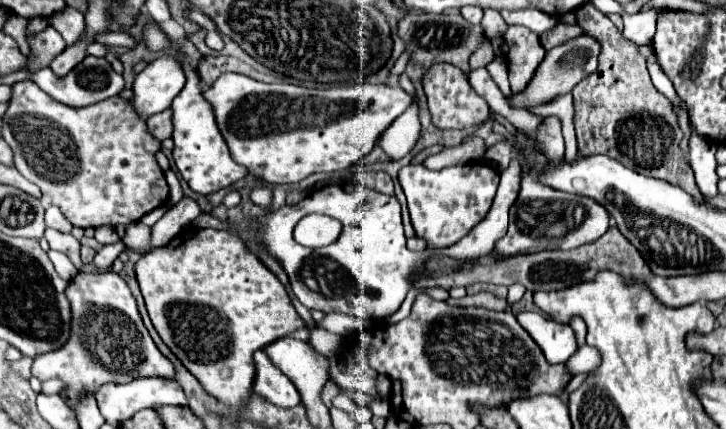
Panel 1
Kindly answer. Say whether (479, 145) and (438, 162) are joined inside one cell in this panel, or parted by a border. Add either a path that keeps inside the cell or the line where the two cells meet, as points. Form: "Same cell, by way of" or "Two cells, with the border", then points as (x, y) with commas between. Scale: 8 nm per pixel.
Same cell, by way of (460, 155)

